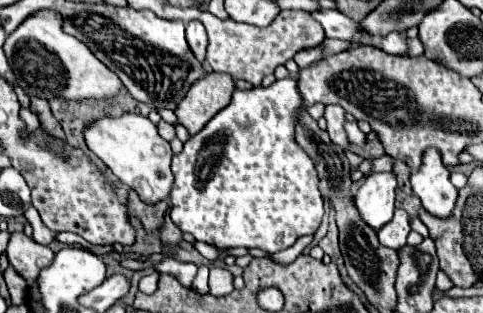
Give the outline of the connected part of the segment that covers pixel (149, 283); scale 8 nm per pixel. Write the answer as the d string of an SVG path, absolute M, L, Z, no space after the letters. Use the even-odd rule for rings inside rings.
M154 270L150 276L144 276L144 278L140 280L140 284L138 284L140 292L152 294L152 292L156 290L156 284L158 284L158 276L160 276L160 272L158 272L158 270Z

